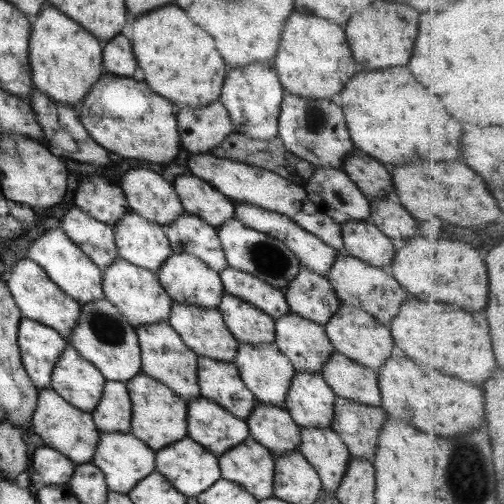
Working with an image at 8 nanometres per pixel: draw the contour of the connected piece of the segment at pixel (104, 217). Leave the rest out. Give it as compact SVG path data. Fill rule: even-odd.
M89 176L79 183L74 194L74 206L110 227L131 211L119 186L97 176Z

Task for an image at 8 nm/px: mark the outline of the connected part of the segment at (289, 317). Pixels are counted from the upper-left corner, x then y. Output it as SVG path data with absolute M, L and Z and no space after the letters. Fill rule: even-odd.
M290 311L274 320L273 344L281 354L284 354L291 361L294 370L300 369L301 372L320 373L323 364L329 360L331 353L334 352L334 348L321 325L301 319L299 315Z

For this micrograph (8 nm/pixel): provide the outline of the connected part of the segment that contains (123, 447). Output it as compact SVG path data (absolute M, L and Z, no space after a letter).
M103 432L98 438L91 463L103 473L109 491L126 495L138 480L155 471L154 460L155 452L130 433Z

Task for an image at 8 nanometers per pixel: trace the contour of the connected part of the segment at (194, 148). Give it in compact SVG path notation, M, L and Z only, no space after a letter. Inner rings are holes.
M218 101L197 109L181 108L177 114L181 146L191 154L209 153L232 132L228 113Z

